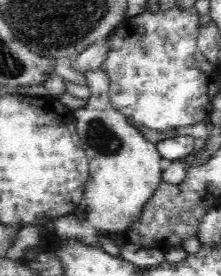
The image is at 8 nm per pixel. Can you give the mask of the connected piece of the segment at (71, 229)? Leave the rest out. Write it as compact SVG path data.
M90 68L85 73L87 86L90 88L90 95L86 105L73 110L74 125L78 137L82 140L83 148L89 159L89 177L85 186L85 196L88 201L86 217L79 220L77 217L60 216L50 220L46 227L54 229L54 233L60 239L76 238L85 241L86 244L100 244L99 232L110 232L120 237L133 229L133 223L137 221L145 210L147 203L154 196L154 191L162 183L162 167L160 167L161 154L157 144L146 139L144 134L134 126L131 121L120 111L114 109L109 100L108 72L104 68Z

